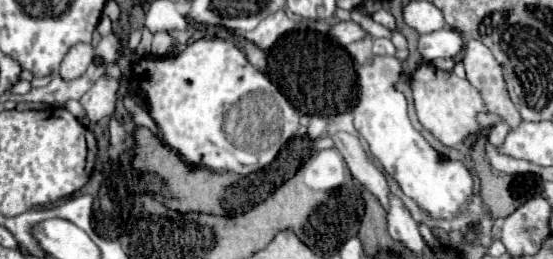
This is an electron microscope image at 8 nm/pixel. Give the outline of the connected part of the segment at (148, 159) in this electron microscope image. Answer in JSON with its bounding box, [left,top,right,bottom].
[133,126,239,214]

